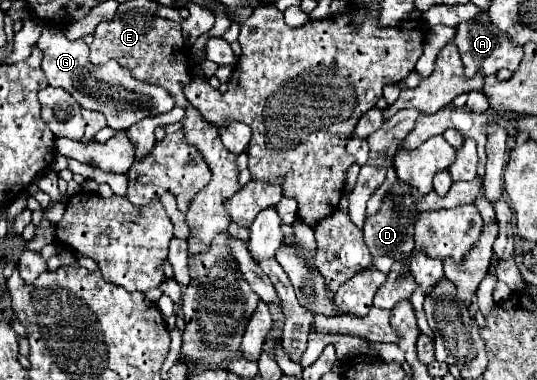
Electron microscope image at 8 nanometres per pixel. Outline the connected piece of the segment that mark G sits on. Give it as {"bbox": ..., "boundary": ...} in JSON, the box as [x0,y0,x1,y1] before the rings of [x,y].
{"bbox":[36,26,174,130],"boundary":[[[44,26],[36,46],[44,54],[42,70],[50,86],[64,88],[82,108],[102,112],[108,120],[108,126],[114,130],[122,130],[122,128],[128,130],[132,124],[136,124],[142,118],[158,116],[174,108],[172,96],[162,86],[136,80],[132,72],[126,66],[118,64],[116,60],[106,64],[92,64],[86,42],[68,40],[58,26]]]}

